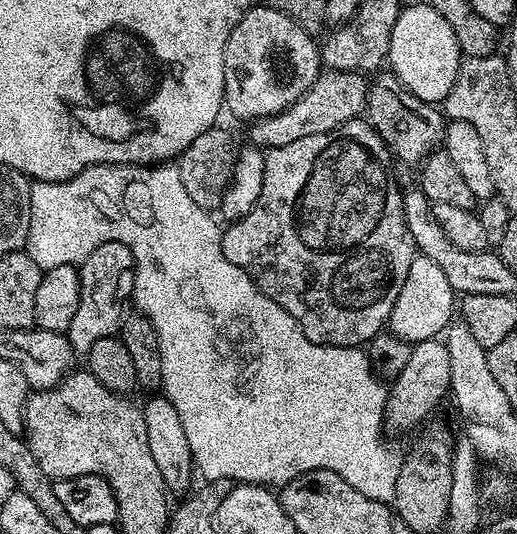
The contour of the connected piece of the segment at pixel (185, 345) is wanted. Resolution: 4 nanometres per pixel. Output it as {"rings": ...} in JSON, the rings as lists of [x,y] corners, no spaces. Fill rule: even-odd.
{"rings":[[[155,163],[149,165],[92,165],[90,168],[80,171],[80,175],[76,175],[67,181],[34,181],[30,186],[30,234],[24,246],[24,252],[33,259],[42,270],[51,269],[52,267],[64,267],[65,265],[77,266],[81,261],[88,256],[92,251],[96,251],[96,247],[100,247],[100,243],[105,241],[115,241],[116,243],[124,243],[132,251],[134,256],[134,280],[132,282],[132,301],[136,304],[137,312],[143,313],[145,317],[152,323],[152,327],[156,327],[156,335],[160,343],[160,371],[162,372],[162,387],[161,392],[172,403],[172,407],[176,407],[176,411],[180,415],[180,423],[184,423],[184,432],[188,434],[188,447],[192,447],[192,459],[194,460],[195,470],[199,474],[203,473],[203,478],[206,481],[215,481],[216,479],[228,479],[235,483],[249,483],[251,485],[260,485],[263,487],[278,487],[287,480],[288,473],[284,470],[289,465],[294,465],[292,470],[293,476],[299,477],[308,471],[316,471],[317,469],[327,469],[328,471],[336,471],[336,475],[340,475],[340,479],[344,479],[344,483],[352,483],[352,487],[356,487],[356,491],[360,491],[360,495],[368,495],[368,499],[379,499],[383,496],[382,489],[386,489],[386,493],[392,495],[396,491],[396,481],[400,475],[402,467],[403,454],[398,453],[398,449],[390,441],[385,441],[382,438],[384,434],[384,418],[386,416],[386,395],[388,392],[387,386],[384,384],[383,378],[377,377],[372,370],[366,358],[365,352],[358,347],[340,347],[339,345],[321,345],[320,343],[312,343],[308,339],[308,335],[304,335],[304,331],[296,323],[296,319],[292,319],[292,315],[288,315],[288,311],[284,311],[284,307],[280,307],[278,303],[272,299],[268,299],[268,295],[264,295],[256,287],[256,283],[242,270],[236,267],[236,263],[228,263],[228,259],[224,259],[224,251],[222,250],[222,229],[213,221],[211,214],[207,210],[200,208],[192,201],[192,195],[188,195],[188,187],[184,187],[184,179],[180,179],[180,171],[177,164],[174,163]]]}

